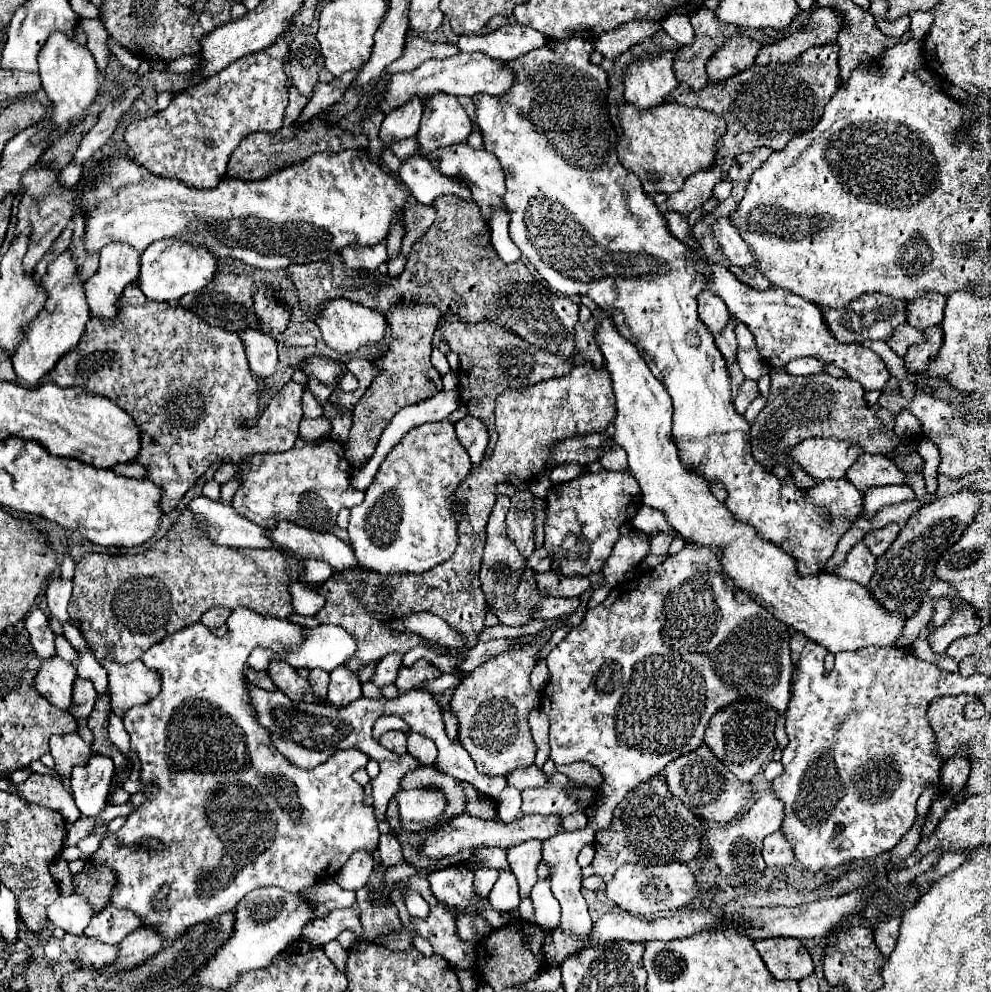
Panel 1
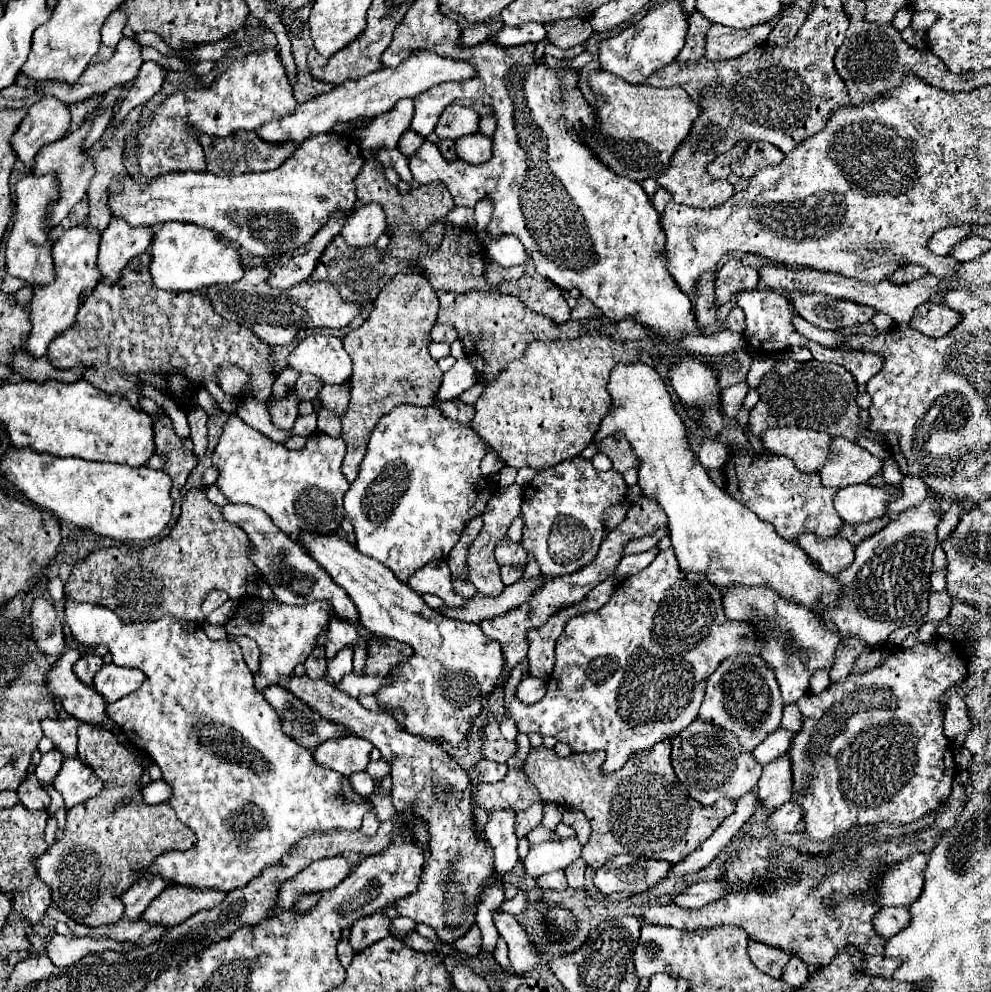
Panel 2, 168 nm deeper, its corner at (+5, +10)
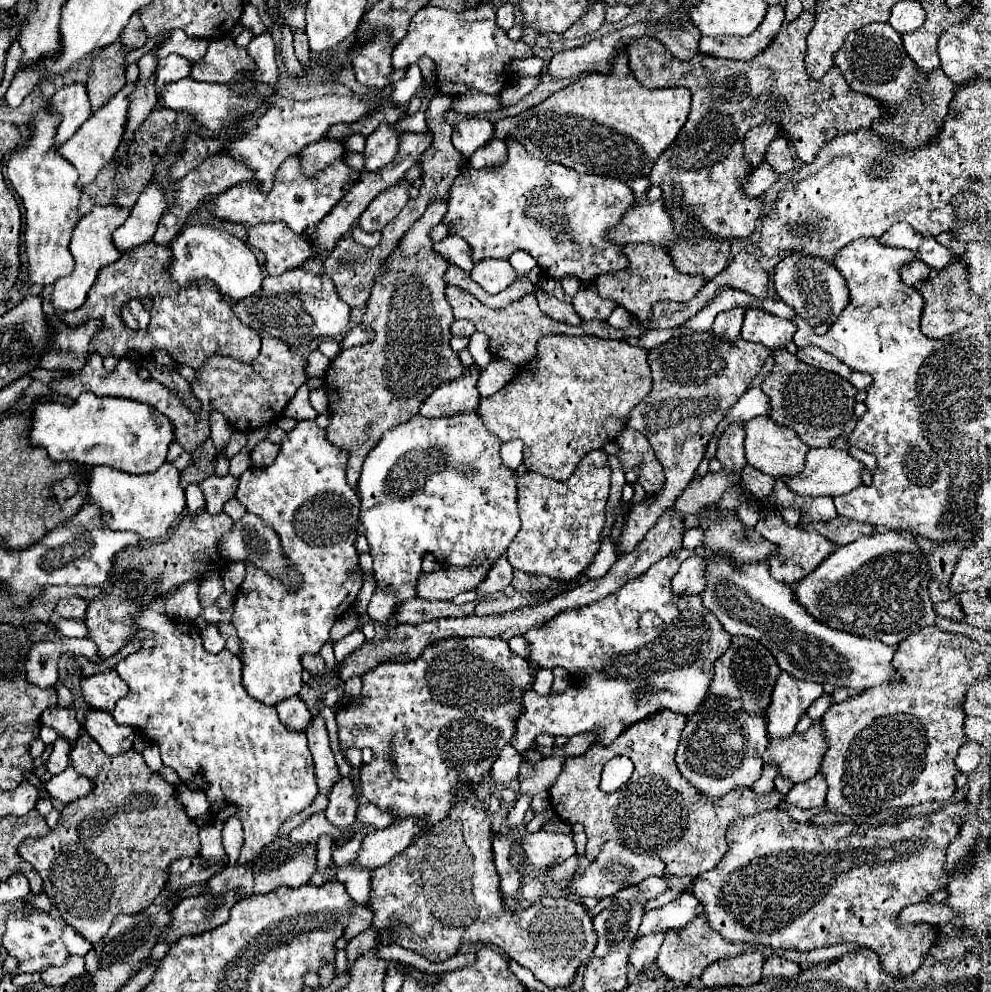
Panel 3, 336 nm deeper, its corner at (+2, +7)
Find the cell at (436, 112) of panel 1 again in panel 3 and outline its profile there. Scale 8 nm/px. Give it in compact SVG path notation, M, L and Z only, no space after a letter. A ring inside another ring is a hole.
M465 118L453 126L453 144L469 158L479 146L493 138L493 124L485 118Z

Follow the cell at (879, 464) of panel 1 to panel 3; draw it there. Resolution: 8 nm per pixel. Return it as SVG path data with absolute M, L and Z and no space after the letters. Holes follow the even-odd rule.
M833 446L811 448L807 452L805 470L797 476L791 476L791 482L787 480L787 484L793 492L797 492L801 496L839 496L839 494L847 494L853 488L857 488L861 484L865 470L867 470L865 464L859 462L857 458L853 458L847 450L837 450Z

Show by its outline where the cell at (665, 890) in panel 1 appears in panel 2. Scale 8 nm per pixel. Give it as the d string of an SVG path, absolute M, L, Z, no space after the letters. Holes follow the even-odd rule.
M614 855L604 867L594 873L594 885L604 895L620 891L644 893L652 889L660 879L664 879L670 867L672 865L668 865L666 861Z

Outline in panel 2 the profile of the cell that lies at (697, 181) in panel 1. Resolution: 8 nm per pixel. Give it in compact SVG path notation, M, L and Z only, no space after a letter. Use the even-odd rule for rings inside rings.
M744 139L744 141L736 143L732 151L728 151L728 153L716 157L716 159L708 165L708 173L710 173L710 177L714 177L714 179L728 179L728 175L732 173L730 165L732 165L734 161L738 161L738 159L746 153L746 149L748 149L748 141Z

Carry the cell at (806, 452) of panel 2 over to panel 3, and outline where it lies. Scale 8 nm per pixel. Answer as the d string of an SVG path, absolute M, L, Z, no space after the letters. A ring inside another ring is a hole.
M759 416L759 418L745 422L745 432L747 432L747 436L745 436L745 458L753 468L757 468L763 474L769 474L773 478L795 476L795 474L803 472L809 446L803 444L799 440L799 436L795 436L795 432L791 432L791 428L775 424L767 416Z

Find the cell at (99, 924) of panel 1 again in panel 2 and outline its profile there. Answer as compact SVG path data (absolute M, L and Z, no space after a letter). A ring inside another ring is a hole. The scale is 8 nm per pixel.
M146 875L140 881L136 881L122 895L122 901L124 901L124 907L126 907L124 917L128 921L136 921L146 911L146 907L170 885L172 885L172 881L166 881L160 875Z

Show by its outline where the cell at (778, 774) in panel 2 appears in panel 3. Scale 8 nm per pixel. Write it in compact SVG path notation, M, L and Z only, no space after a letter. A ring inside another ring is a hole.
M815 722L807 732L771 742L763 754L763 764L775 764L779 776L789 778L793 784L807 782L819 770L819 760L827 744L823 744L823 730Z

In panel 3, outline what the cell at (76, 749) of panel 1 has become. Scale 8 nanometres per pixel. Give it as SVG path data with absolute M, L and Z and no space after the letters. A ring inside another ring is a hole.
M49 708L47 712L43 712L41 722L45 726L51 726L61 738L65 738L69 744L73 744L79 736L81 724L75 718L75 710L73 708Z

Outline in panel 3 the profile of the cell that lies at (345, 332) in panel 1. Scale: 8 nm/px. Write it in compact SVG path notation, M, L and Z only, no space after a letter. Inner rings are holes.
M301 268L287 270L279 276L267 276L263 288L255 296L247 296L233 304L235 316L257 332L271 332L289 348L305 346L319 336L341 336L349 332L351 308L339 300L335 284L327 274L311 274Z

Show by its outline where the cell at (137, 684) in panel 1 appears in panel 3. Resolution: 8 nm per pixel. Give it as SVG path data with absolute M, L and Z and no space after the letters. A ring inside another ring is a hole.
M107 670L103 674L95 674L81 680L83 696L89 708L113 710L115 702L127 696L127 682L115 670Z

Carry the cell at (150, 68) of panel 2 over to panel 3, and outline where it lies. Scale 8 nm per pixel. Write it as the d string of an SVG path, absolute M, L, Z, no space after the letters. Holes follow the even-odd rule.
M169 54L167 58L161 58L159 64L157 64L157 72L155 72L155 88L157 88L157 94L171 82L177 82L181 78L187 78L189 76L189 70L191 70L191 62L183 56L177 56L177 54Z

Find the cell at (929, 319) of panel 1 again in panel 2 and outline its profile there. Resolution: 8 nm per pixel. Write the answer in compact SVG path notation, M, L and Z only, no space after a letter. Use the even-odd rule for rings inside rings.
M904 263L900 265L892 275L890 279L896 281L896 283L908 283L908 281L916 281L920 277L924 277L928 271L922 267L922 265L916 265L916 263Z

